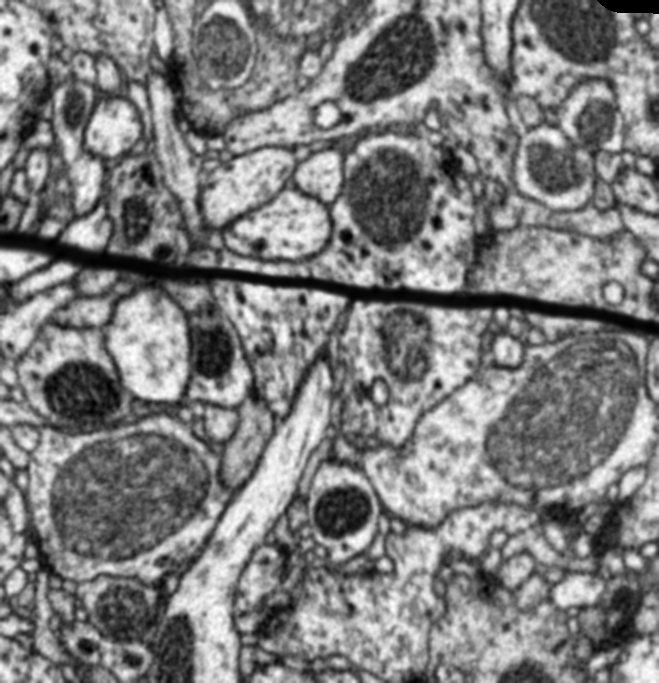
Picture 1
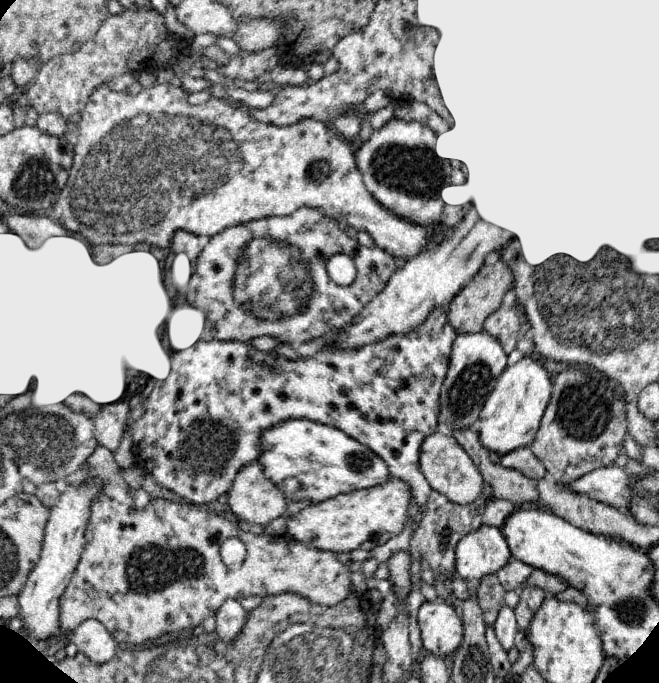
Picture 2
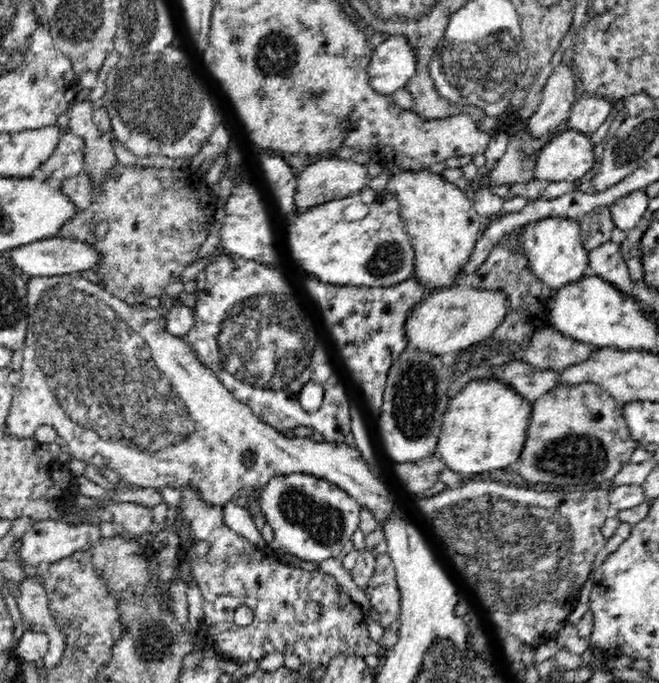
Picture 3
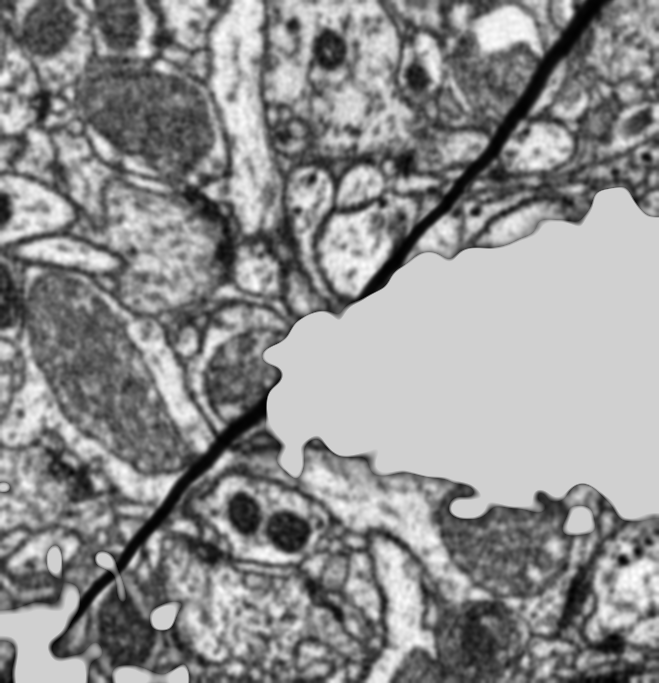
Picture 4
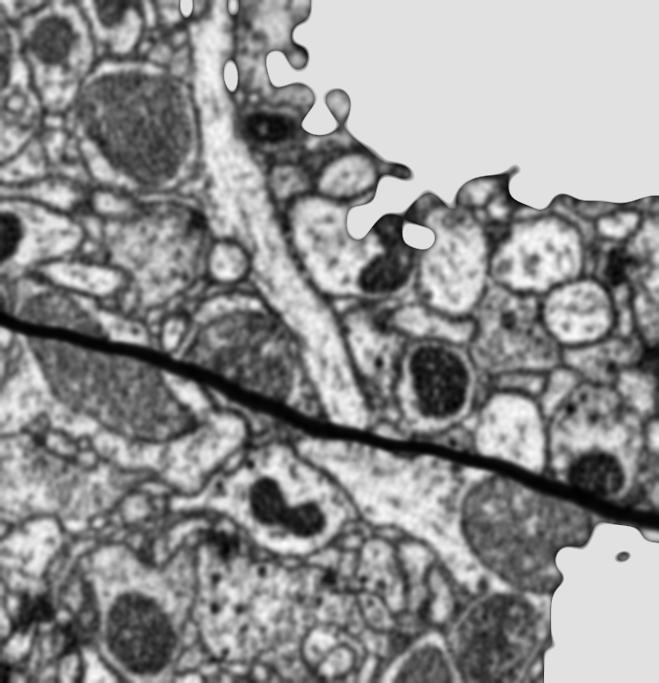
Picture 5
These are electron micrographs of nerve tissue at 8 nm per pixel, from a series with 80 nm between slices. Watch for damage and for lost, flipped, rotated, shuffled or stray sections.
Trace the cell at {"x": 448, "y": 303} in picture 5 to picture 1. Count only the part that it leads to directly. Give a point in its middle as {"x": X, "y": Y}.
{"x": 241, "y": 184}

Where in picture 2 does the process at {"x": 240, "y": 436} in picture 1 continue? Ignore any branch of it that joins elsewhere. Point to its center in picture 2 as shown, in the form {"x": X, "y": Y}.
{"x": 469, "y": 308}

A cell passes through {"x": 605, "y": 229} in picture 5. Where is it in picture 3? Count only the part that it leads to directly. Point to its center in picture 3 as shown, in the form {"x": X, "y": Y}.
{"x": 625, "y": 213}

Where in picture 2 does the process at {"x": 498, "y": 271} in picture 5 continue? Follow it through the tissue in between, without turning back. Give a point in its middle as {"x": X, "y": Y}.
{"x": 484, "y": 549}

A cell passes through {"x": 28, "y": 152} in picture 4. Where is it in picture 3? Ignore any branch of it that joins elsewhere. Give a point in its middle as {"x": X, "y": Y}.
{"x": 65, "y": 161}

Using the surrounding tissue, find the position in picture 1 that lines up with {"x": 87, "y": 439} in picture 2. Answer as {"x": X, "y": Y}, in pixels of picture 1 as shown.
{"x": 510, "y": 181}

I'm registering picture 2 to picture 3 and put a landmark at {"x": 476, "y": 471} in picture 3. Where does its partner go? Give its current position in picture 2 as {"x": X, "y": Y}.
{"x": 540, "y": 361}

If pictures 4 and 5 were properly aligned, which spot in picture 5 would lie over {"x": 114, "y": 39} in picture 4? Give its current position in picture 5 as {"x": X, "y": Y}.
{"x": 110, "y": 48}

